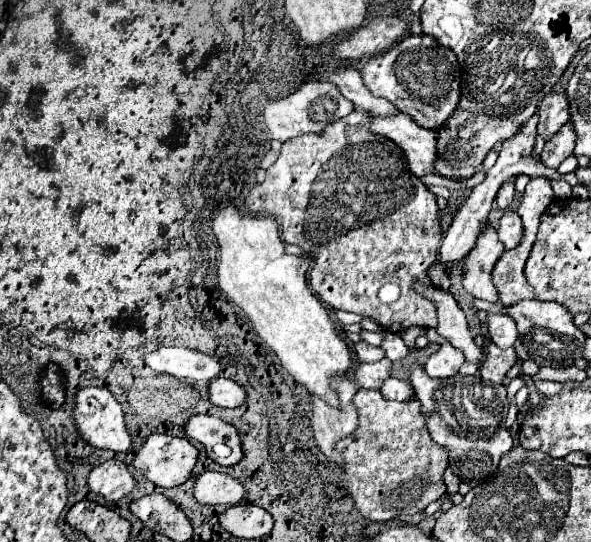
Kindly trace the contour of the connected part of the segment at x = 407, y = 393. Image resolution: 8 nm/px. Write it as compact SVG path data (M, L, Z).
M388 377L380 387L380 391L386 399L392 399L392 401L410 401L414 397L412 387L408 387L408 383L394 377Z

